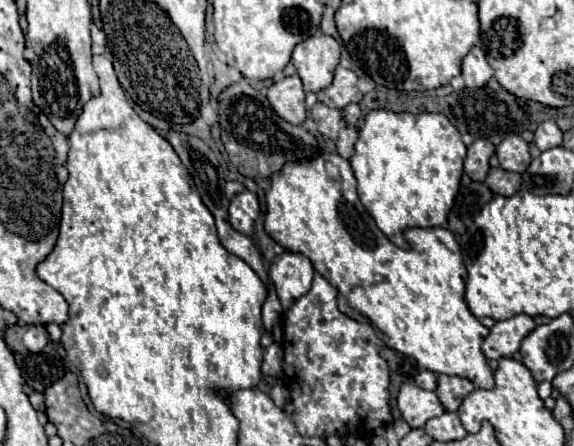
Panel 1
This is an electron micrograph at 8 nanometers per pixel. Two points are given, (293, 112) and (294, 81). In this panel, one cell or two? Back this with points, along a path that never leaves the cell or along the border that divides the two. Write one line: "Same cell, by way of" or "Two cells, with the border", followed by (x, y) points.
Same cell, by way of (296, 91)

